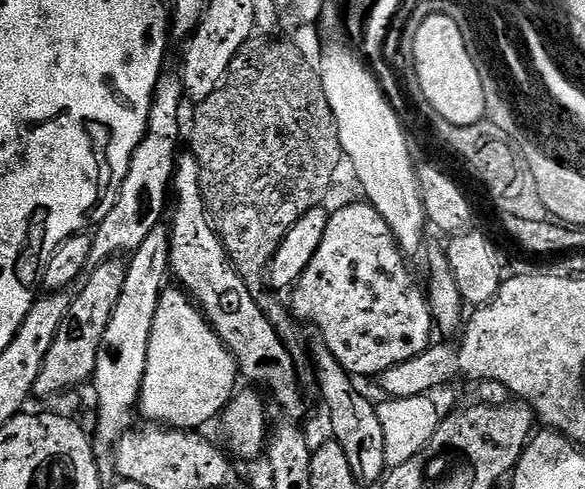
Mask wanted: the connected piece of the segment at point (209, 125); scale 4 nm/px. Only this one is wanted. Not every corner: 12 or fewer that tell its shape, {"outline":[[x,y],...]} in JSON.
{"outline":[[250,40],[193,113],[205,214],[298,370],[269,264],[343,154],[318,70]]}

